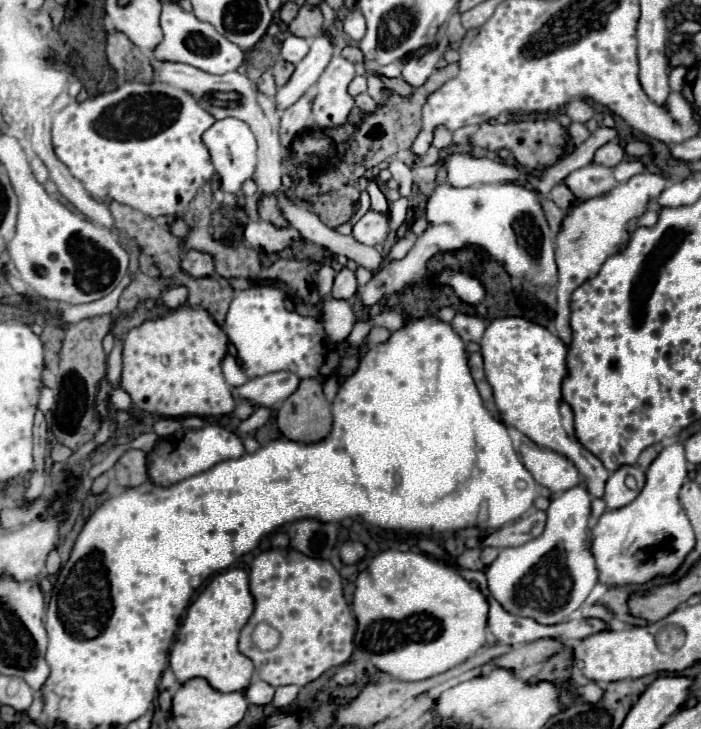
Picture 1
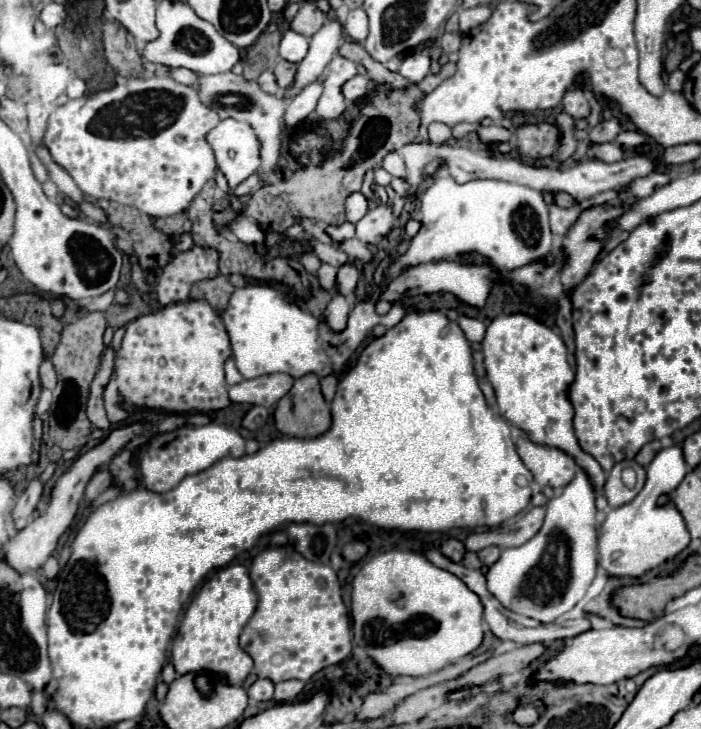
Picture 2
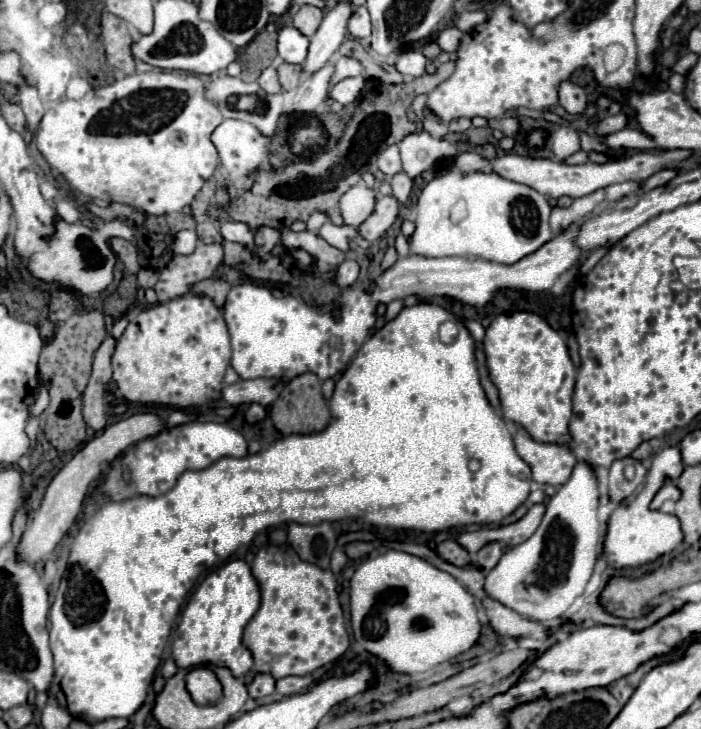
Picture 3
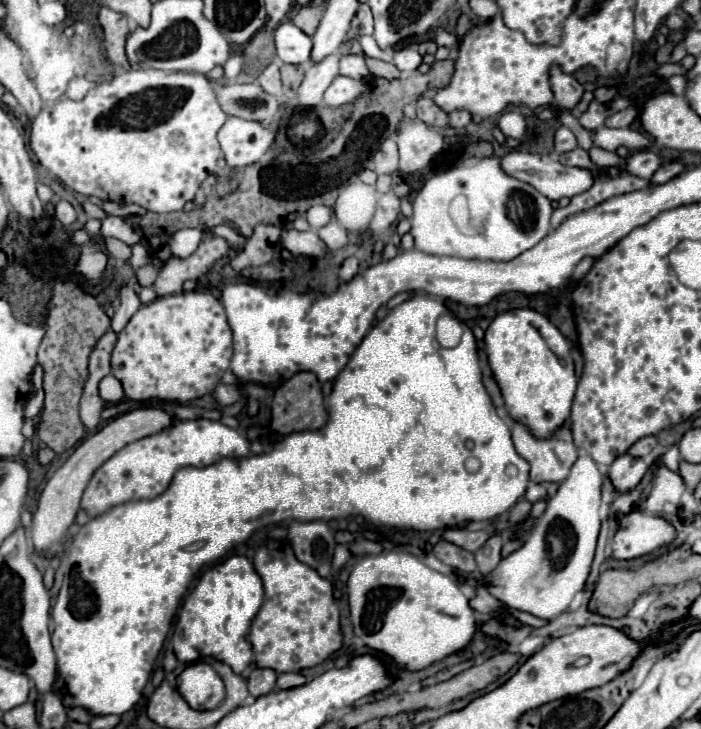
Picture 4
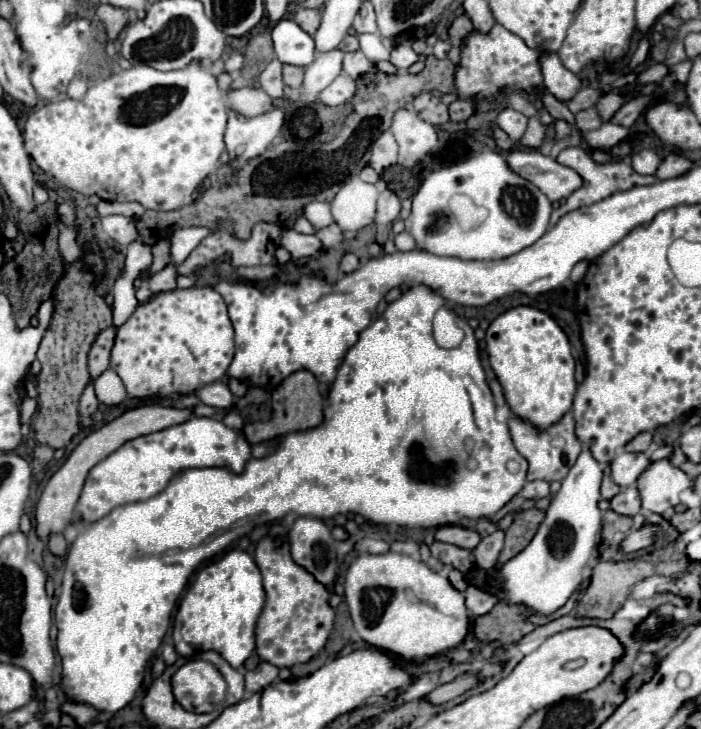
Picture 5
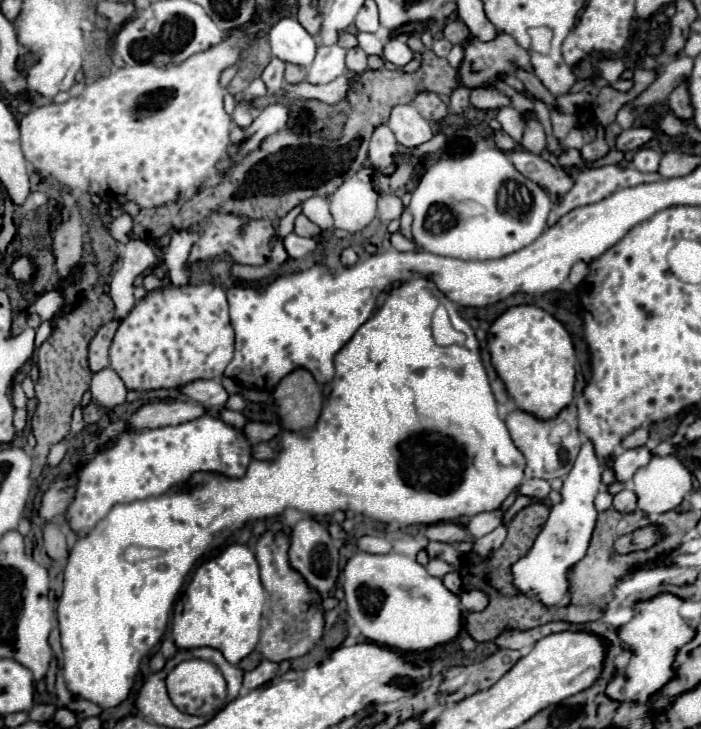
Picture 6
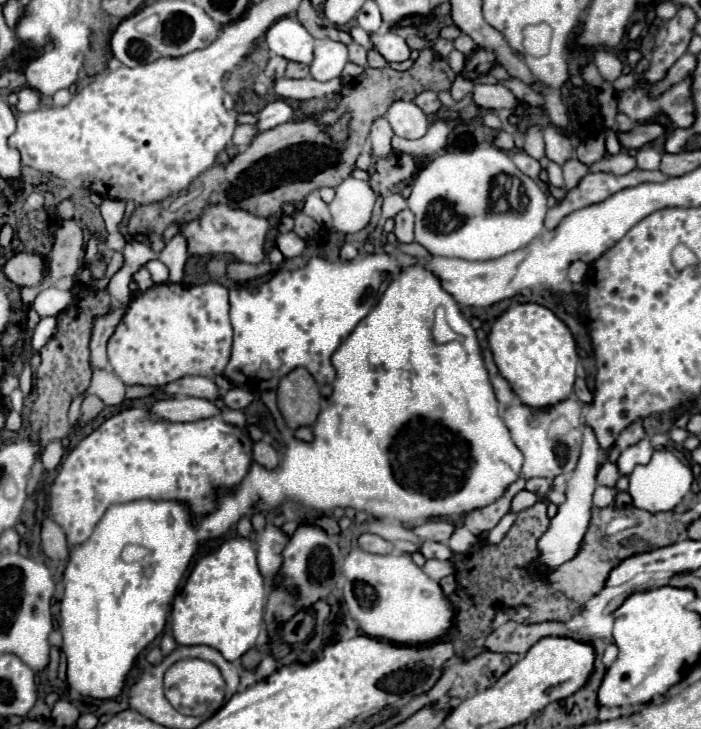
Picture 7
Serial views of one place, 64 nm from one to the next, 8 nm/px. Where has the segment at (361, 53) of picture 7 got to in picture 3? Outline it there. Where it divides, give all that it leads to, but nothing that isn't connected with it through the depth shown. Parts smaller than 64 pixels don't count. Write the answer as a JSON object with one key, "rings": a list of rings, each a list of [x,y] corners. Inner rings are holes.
{"rings":[[[340,56],[336,58],[334,62],[334,76],[330,80],[330,84],[338,84],[340,80],[344,78],[350,78],[350,76],[360,76],[362,74],[362,64],[354,58],[348,58],[348,56]]]}

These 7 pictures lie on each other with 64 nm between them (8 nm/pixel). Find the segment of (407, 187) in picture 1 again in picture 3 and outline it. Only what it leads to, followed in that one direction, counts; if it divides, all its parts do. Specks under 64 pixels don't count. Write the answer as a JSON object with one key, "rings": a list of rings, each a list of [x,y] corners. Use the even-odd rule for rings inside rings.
{"rings":[[[390,146],[386,148],[380,158],[378,158],[378,168],[384,170],[388,176],[394,176],[394,174],[400,174],[402,172],[402,162],[400,162],[400,152],[398,152],[398,146]]]}

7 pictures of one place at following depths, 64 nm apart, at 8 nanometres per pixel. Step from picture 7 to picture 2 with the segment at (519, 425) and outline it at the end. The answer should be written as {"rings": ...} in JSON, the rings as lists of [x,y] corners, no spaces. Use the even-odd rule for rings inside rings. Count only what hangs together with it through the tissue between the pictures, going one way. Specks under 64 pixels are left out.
{"rings":[[[522,436],[516,442],[516,448],[524,466],[532,472],[534,480],[542,486],[564,488],[566,484],[572,482],[578,470],[576,462],[568,454],[542,444],[534,444],[528,436]]]}

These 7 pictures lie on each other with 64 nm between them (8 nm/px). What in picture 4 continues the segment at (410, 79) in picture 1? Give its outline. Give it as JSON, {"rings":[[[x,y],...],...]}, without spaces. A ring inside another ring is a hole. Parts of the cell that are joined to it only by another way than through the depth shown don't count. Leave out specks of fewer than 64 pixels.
{"rings":[[[410,44],[410,46],[404,46],[404,48],[396,50],[394,64],[402,72],[416,72],[420,68],[420,64],[422,64],[422,58],[418,54],[418,46]]]}

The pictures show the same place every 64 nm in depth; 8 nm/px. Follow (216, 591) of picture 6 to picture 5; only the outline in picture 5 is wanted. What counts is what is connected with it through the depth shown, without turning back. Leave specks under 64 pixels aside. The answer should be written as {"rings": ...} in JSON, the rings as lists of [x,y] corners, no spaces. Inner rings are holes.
{"rings":[[[230,550],[220,562],[200,570],[196,582],[184,594],[174,618],[172,640],[176,652],[192,658],[198,652],[214,650],[232,668],[242,668],[254,652],[254,626],[265,604],[262,576],[254,560],[240,550]]]}

